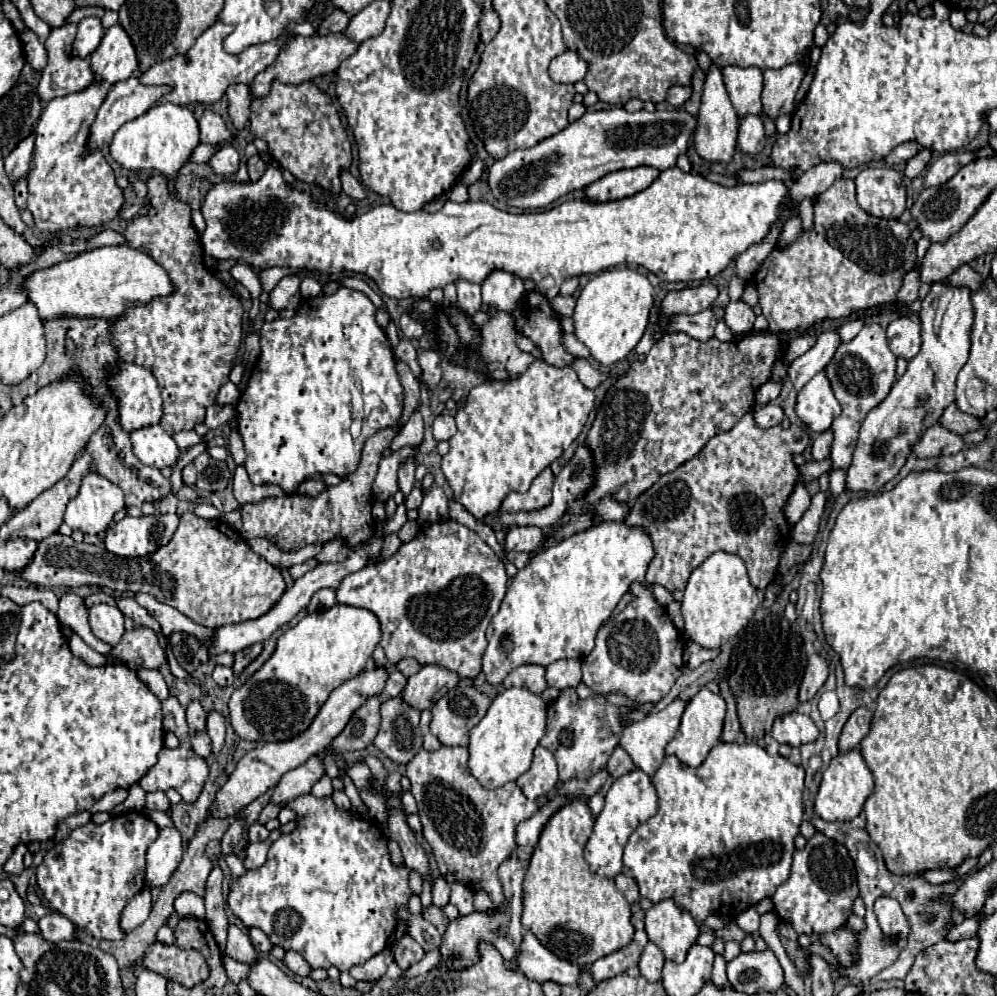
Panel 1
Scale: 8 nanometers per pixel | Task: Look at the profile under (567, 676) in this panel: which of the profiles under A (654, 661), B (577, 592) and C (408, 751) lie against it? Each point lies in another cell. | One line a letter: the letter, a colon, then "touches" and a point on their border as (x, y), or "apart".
A: touches (580, 669)
B: touches (561, 659)
C: apart

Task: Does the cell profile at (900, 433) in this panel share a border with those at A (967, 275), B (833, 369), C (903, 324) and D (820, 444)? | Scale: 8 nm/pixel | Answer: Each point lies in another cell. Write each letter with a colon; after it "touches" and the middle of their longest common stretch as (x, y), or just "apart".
A: touches (959, 285)
B: touches (864, 419)
C: touches (920, 339)
D: apart

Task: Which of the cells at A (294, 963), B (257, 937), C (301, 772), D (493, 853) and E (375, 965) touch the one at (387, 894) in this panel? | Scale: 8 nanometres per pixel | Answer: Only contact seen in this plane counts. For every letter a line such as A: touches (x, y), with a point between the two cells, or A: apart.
A: touches (302, 956)
B: touches (264, 933)
C: touches (296, 797)
D: apart
E: touches (369, 959)

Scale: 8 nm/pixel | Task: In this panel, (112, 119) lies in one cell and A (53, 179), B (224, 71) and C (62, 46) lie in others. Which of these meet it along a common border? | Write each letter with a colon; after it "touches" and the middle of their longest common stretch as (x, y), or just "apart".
A: touches (94, 121)
B: touches (156, 84)
C: apart

